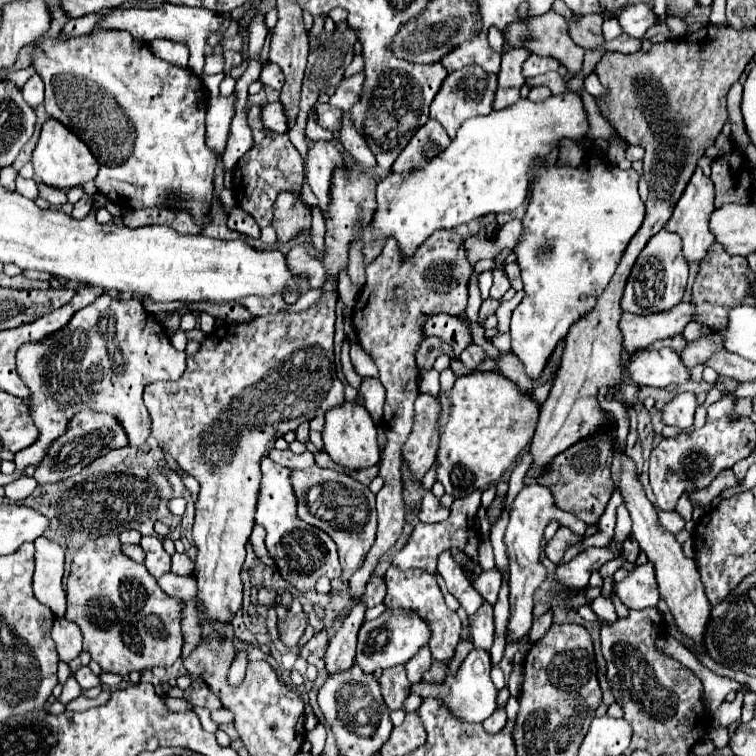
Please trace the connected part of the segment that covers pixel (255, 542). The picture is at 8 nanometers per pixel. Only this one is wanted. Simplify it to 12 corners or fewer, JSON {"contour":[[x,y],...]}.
{"contour":[[254,526],[250,544],[256,556],[266,566],[275,567],[266,550],[266,532]]}

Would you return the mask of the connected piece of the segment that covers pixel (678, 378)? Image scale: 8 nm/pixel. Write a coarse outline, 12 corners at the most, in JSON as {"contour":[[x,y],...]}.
{"contour":[[642,348],[628,366],[636,386],[666,388],[690,380],[672,348]]}

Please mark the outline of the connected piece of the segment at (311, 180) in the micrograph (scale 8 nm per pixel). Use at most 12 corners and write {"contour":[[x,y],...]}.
{"contour":[[314,142],[306,156],[306,180],[330,202],[330,180],[344,166],[332,142]]}

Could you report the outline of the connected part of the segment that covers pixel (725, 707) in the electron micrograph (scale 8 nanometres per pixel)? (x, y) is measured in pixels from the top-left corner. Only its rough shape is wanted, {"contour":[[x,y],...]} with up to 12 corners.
{"contour":[[742,686],[732,703],[724,701],[712,719],[714,727],[729,727],[741,717],[744,695]]}

